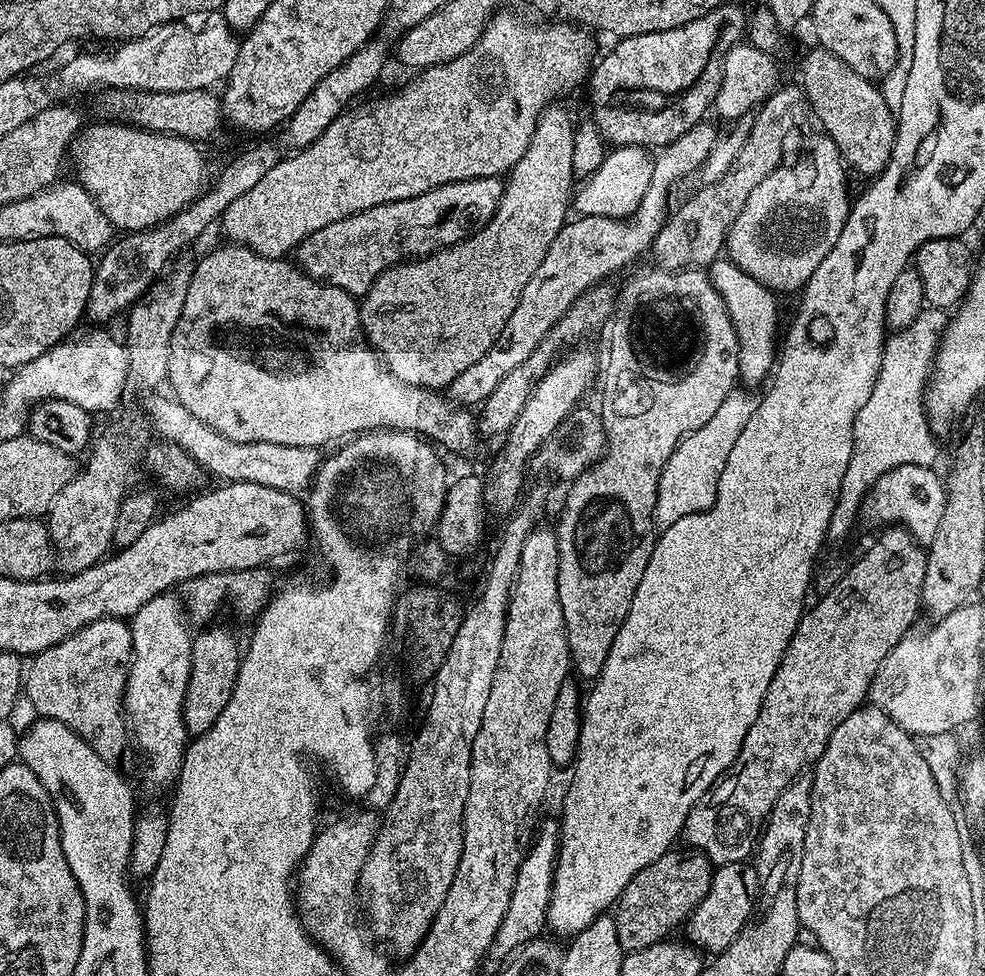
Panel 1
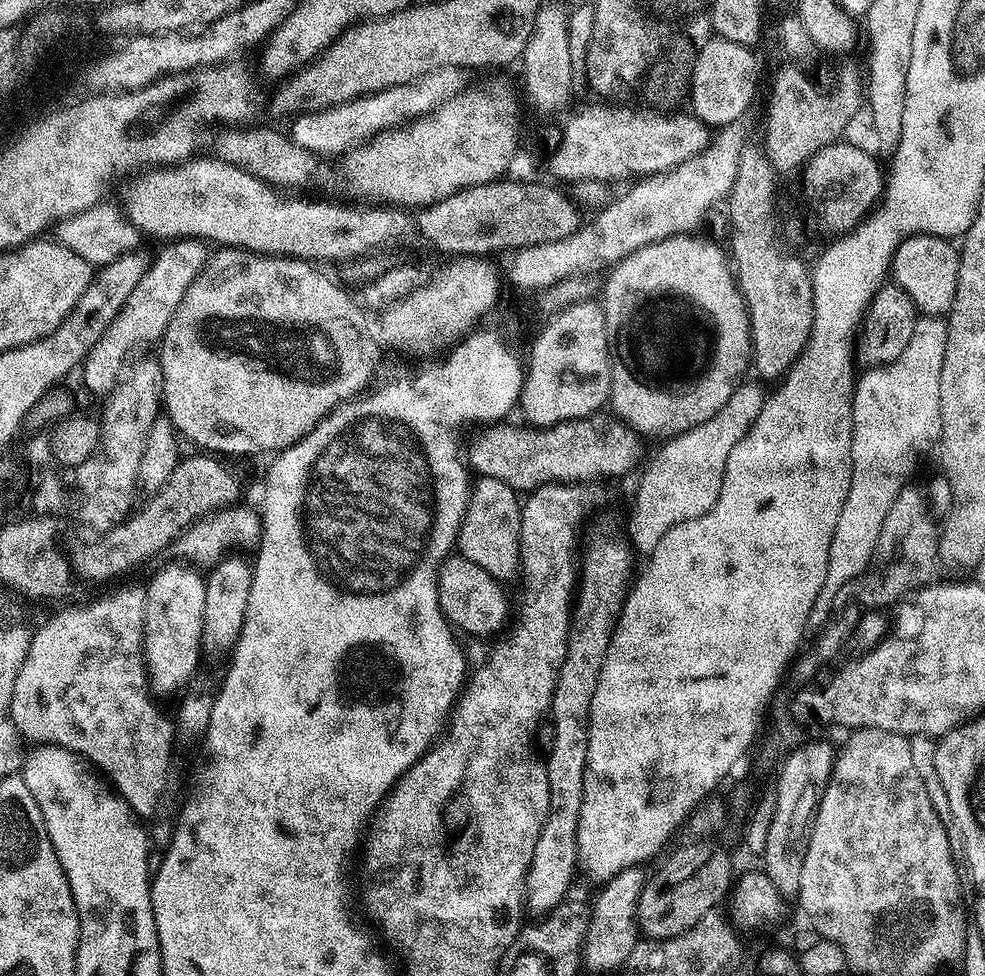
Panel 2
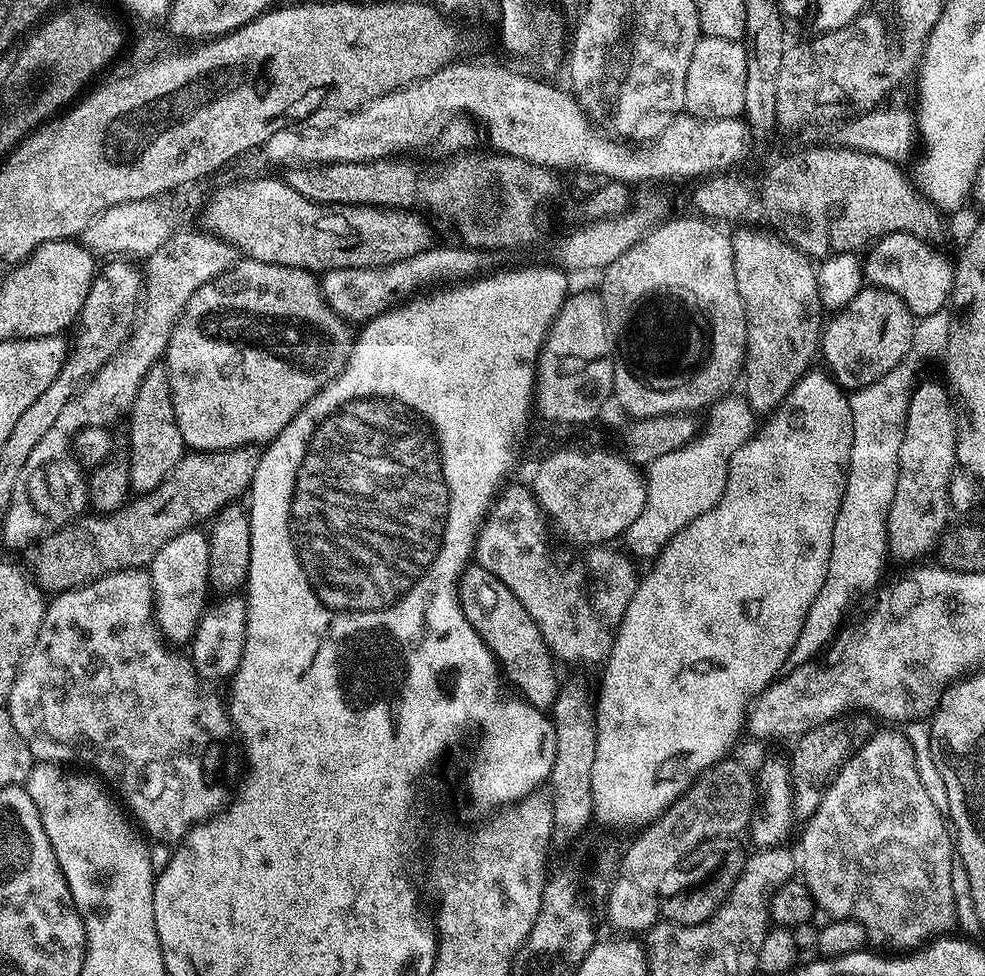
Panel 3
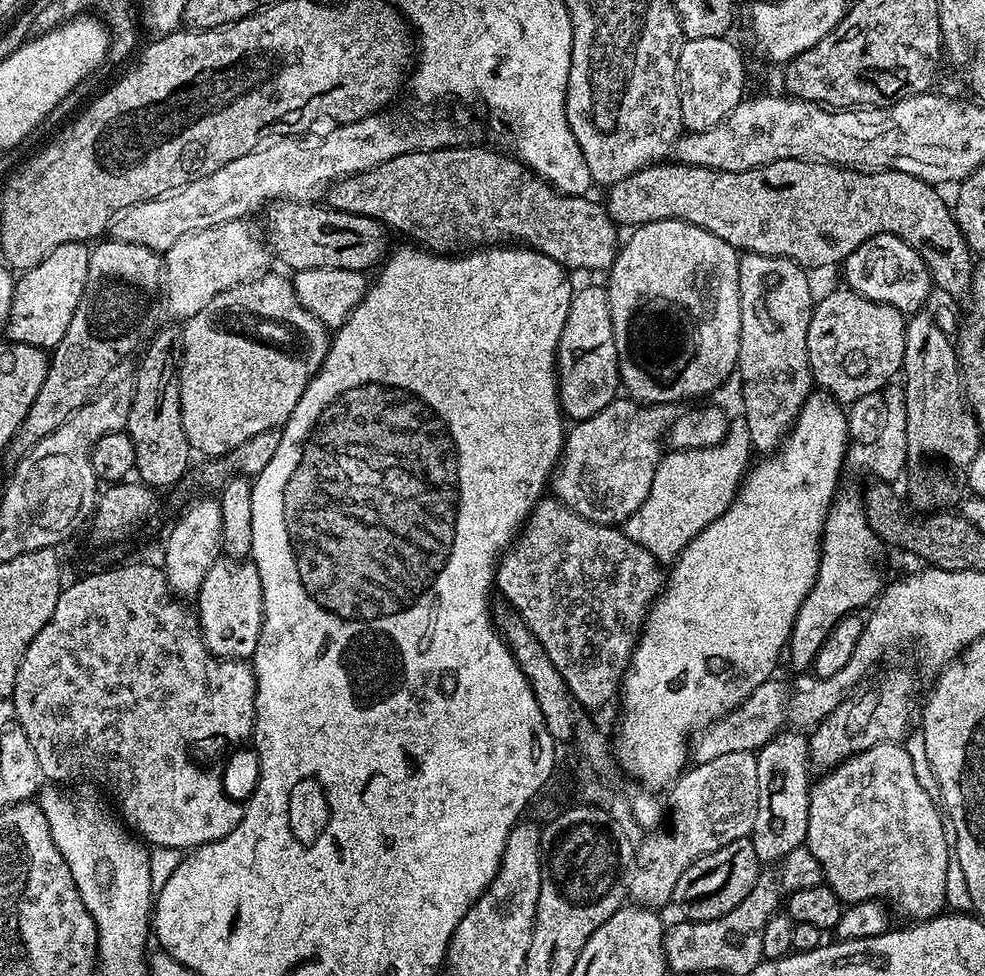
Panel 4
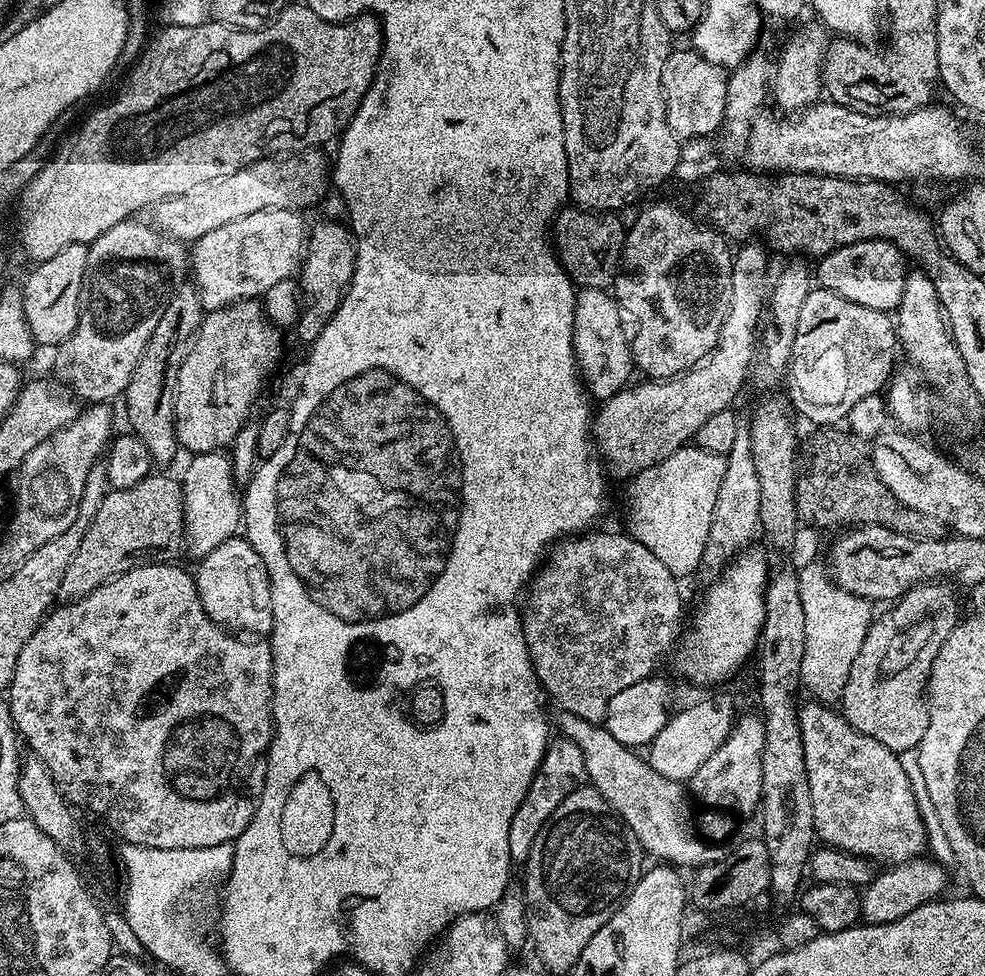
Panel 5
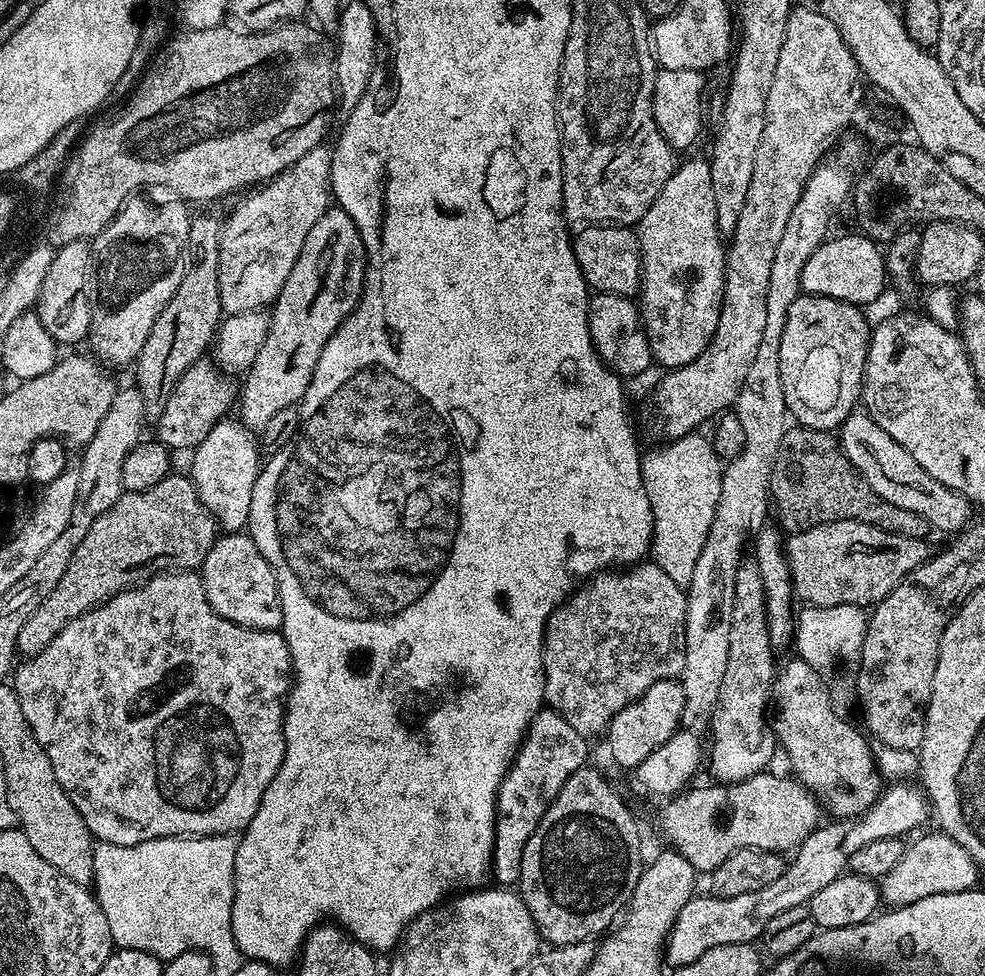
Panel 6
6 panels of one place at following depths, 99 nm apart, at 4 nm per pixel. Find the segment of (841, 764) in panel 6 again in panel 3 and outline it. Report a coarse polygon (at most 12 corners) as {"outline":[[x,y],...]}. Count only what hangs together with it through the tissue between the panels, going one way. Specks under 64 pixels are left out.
{"outline":[[905,733],[803,825],[817,909],[884,954],[957,927],[954,836]]}

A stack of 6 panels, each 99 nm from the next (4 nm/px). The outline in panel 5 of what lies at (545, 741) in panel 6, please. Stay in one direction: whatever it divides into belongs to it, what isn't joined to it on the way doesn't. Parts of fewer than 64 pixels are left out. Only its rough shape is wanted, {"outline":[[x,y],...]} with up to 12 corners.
{"outline":[[570,738],[548,749],[510,822],[510,858],[523,862],[550,814],[588,775]]}

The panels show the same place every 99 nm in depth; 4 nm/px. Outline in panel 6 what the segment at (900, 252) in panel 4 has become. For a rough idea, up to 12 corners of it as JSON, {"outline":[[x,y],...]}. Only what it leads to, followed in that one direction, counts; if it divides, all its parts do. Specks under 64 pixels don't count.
{"outline":[[825,239],[802,266],[801,289],[872,304],[886,288],[881,245]]}

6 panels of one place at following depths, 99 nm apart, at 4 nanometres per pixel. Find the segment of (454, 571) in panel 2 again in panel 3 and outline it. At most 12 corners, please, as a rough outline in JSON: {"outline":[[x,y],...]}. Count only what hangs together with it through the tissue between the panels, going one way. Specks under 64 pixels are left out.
{"outline":[[464,569],[460,609],[523,699],[551,709],[552,651],[526,606]]}

